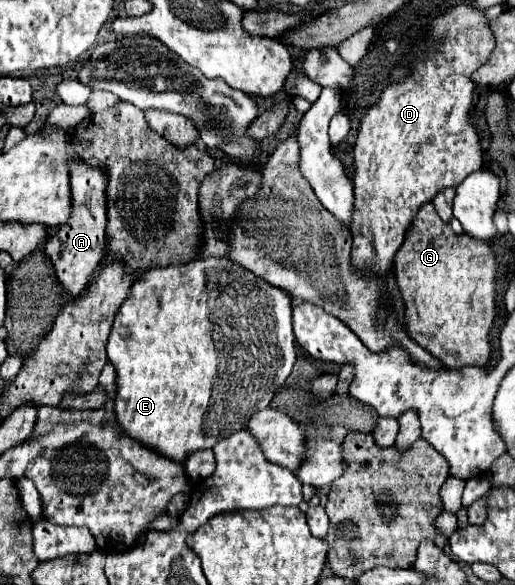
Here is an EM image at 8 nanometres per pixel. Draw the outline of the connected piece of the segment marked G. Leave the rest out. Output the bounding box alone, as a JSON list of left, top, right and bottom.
[394,203,496,367]

